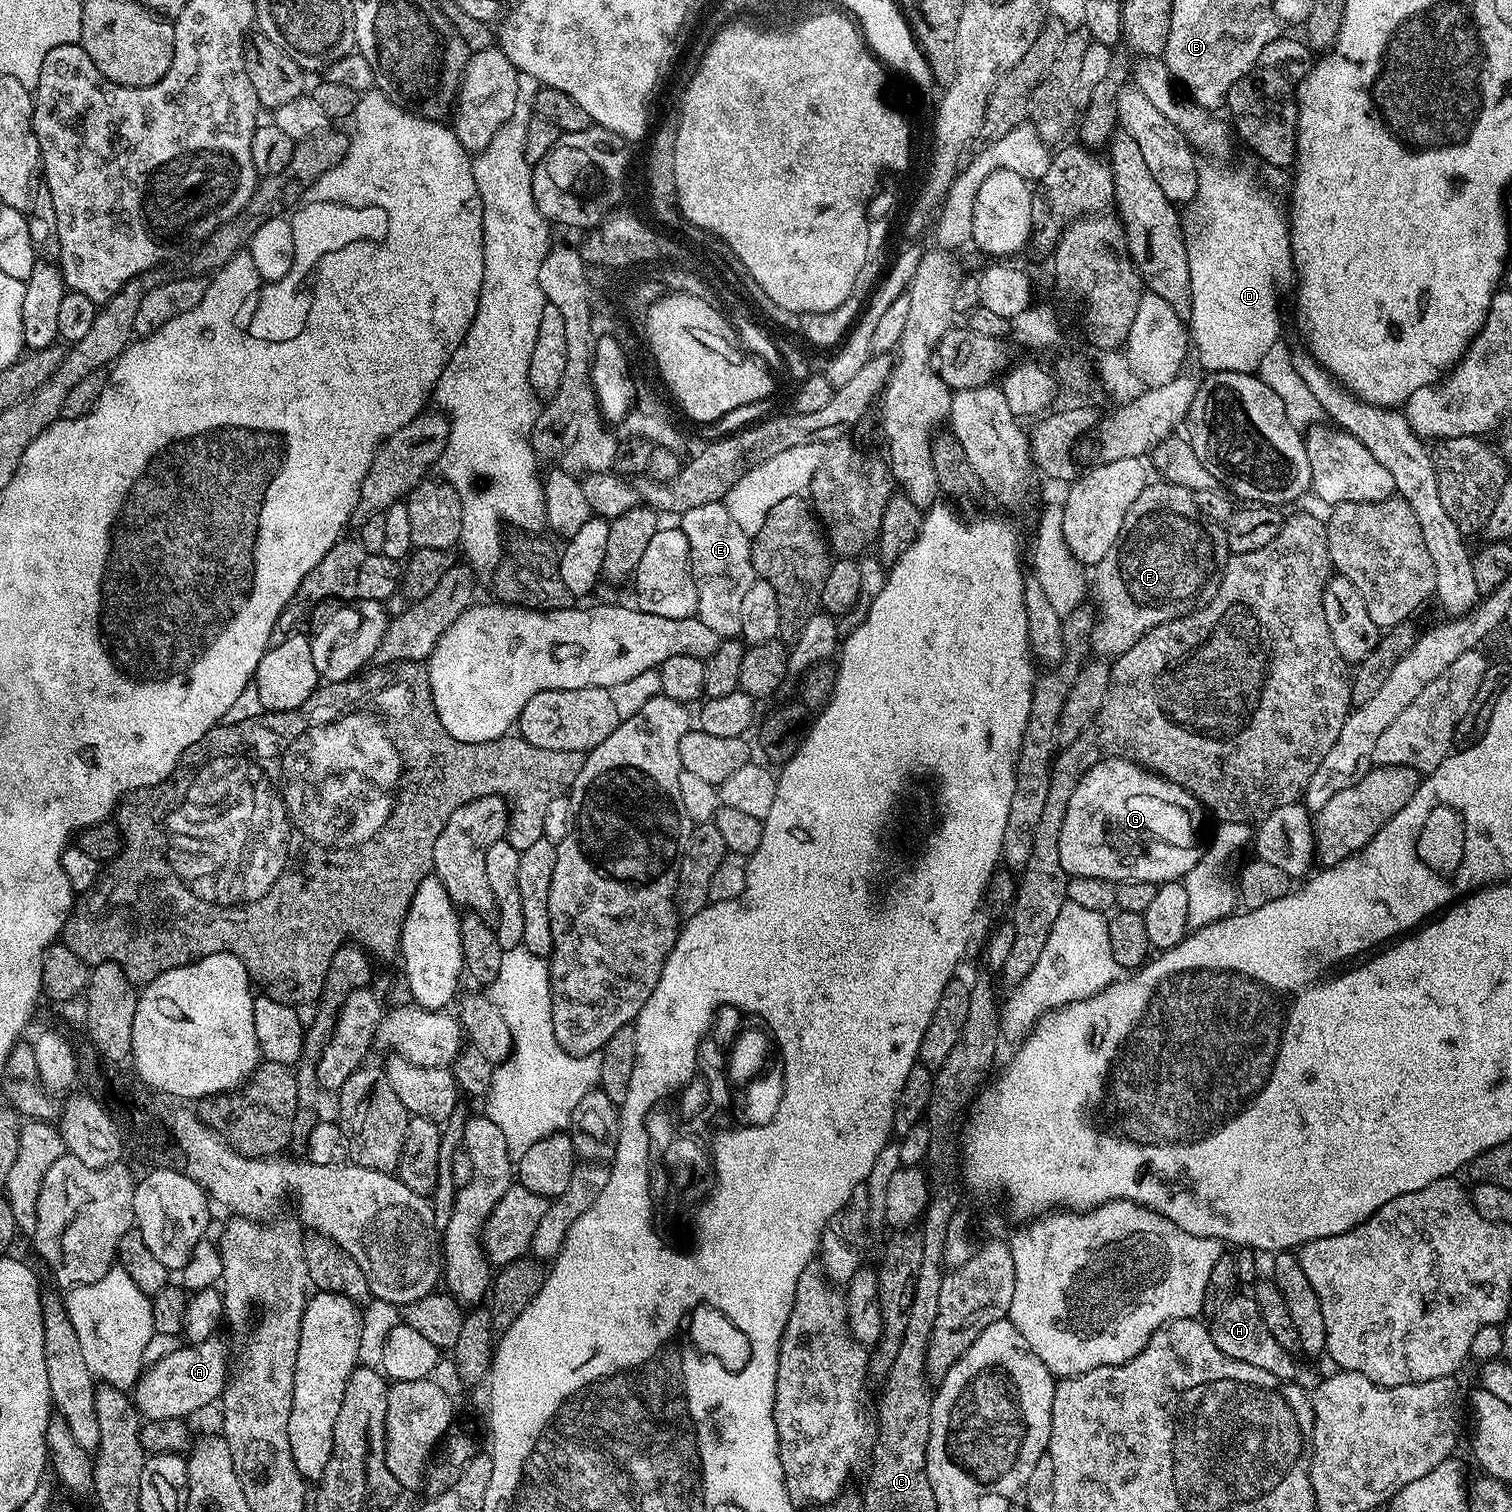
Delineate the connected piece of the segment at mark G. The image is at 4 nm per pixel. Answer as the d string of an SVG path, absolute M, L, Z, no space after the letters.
M1105 758L1100 760L1074 786L1062 830L1056 845L1062 870L1069 877L1106 878L1113 882L1137 880L1162 885L1171 880L1183 881L1190 870L1202 858L1202 844L1196 837L1196 824L1192 821L1192 807L1197 807L1195 796L1178 786L1157 776L1156 773L1141 768L1133 760Z

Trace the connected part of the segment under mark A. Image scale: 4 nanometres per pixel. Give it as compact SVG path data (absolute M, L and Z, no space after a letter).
M219 1338L204 1340L201 1344L177 1347L175 1352L163 1356L157 1364L151 1365L137 1379L134 1385L136 1411L140 1413L145 1421L180 1420L185 1418L184 1416L190 1415L191 1412L196 1412L199 1408L204 1408L207 1404L214 1403L215 1400L217 1403L223 1397L224 1386L228 1382L229 1375L230 1356L228 1360L228 1352L224 1349L224 1344Z

